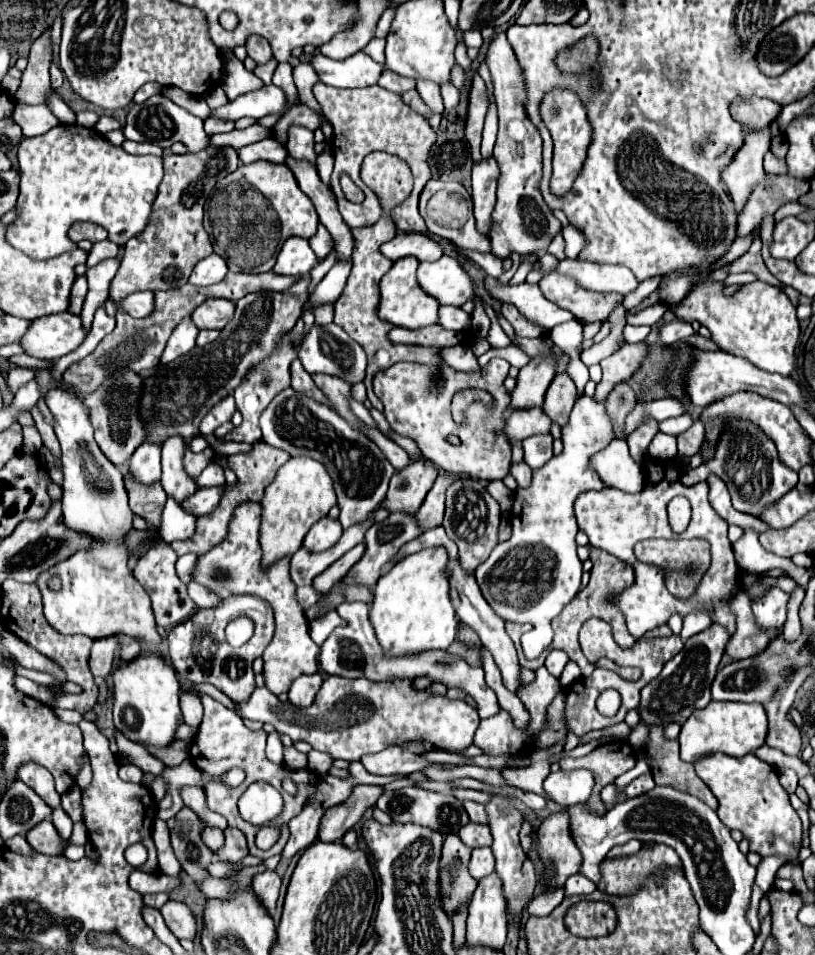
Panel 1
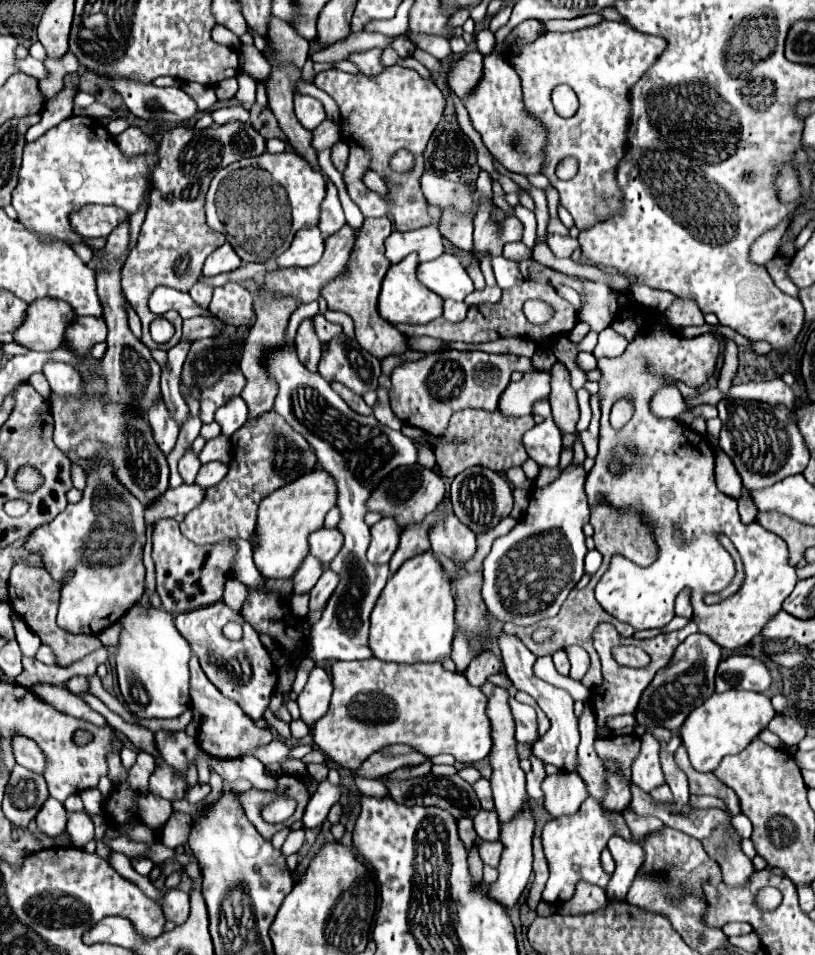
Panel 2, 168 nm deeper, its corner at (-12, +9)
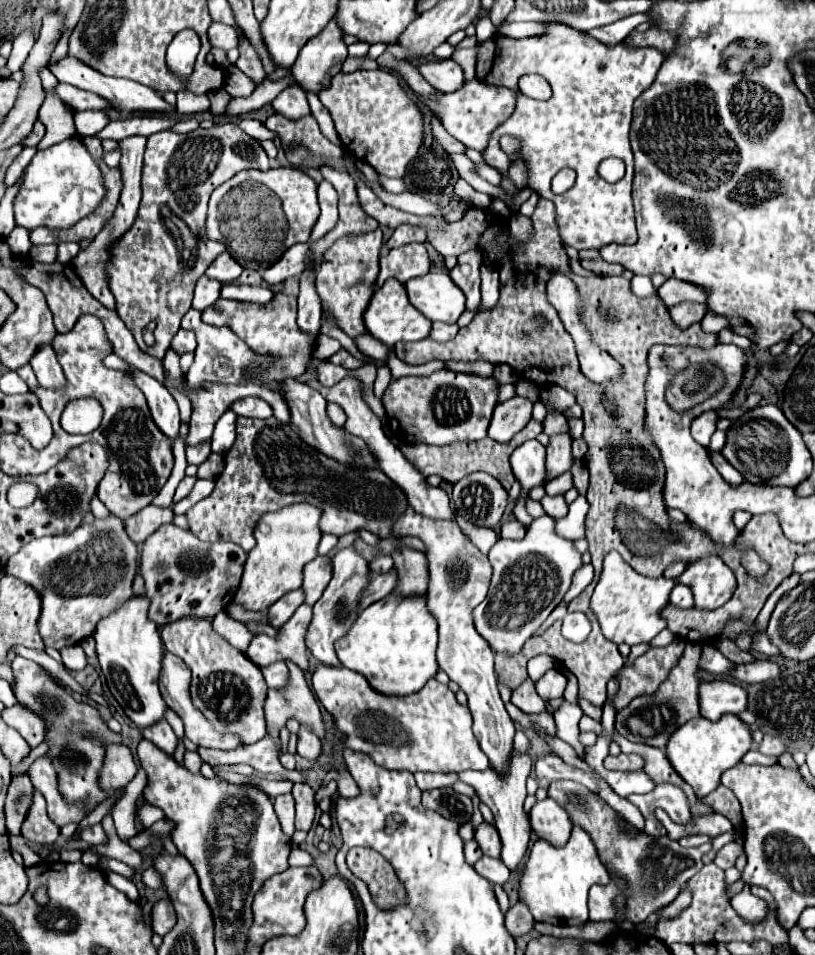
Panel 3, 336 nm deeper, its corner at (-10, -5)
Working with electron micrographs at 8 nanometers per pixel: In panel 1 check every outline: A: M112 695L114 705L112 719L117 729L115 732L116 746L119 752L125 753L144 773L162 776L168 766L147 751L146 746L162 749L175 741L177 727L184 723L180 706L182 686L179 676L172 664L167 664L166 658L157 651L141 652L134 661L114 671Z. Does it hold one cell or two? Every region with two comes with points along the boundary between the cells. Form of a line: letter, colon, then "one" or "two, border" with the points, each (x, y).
A: two, border (117, 730), (120, 730), (131, 740), (145, 746)

